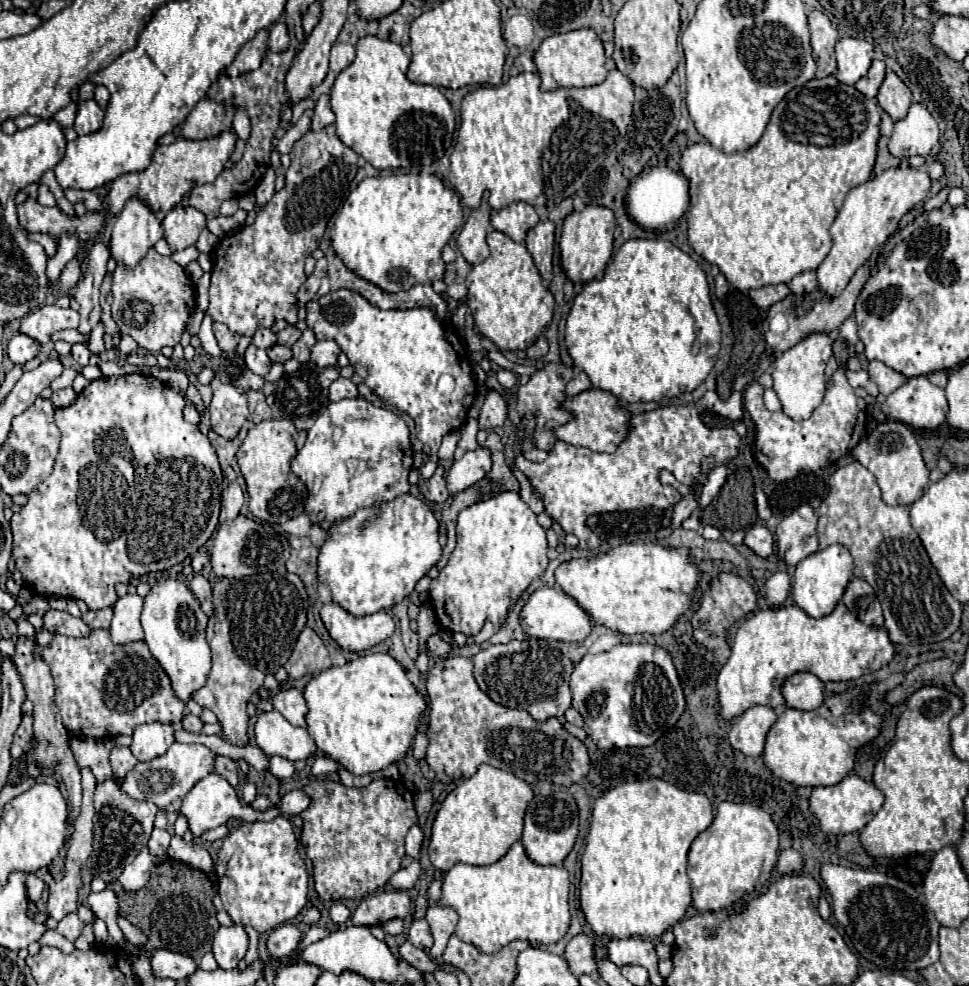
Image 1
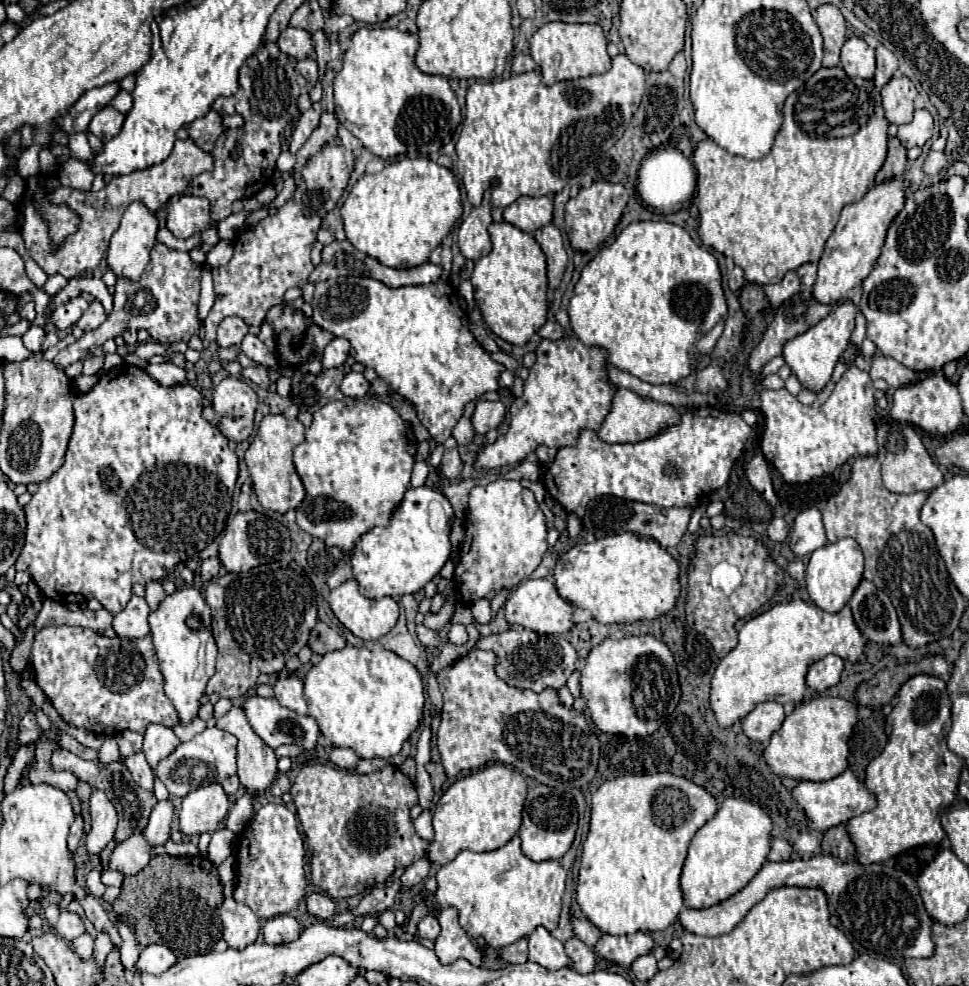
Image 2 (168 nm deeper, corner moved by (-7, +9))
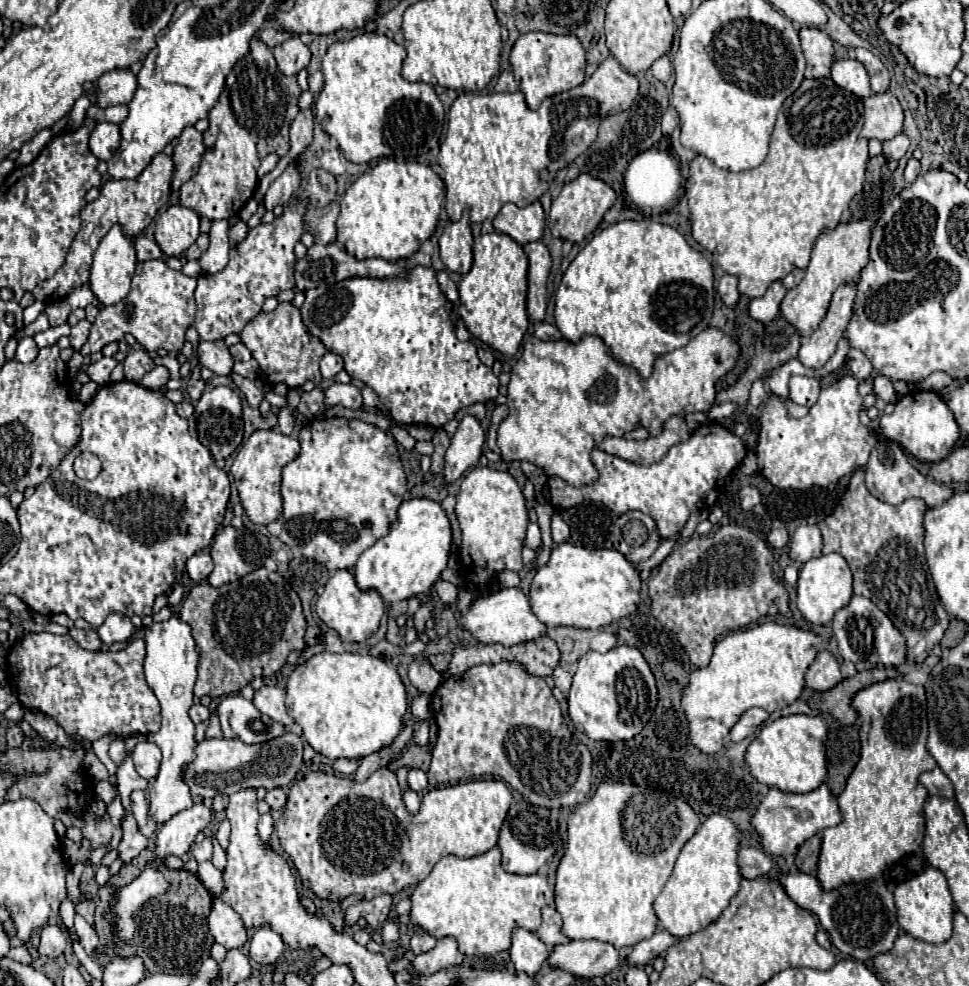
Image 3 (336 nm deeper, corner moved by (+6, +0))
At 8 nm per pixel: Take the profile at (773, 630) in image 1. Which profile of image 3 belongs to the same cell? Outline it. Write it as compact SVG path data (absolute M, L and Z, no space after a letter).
M776 622L756 624L724 636L716 644L710 664L690 674L682 696L694 746L704 754L714 754L724 746L726 734L748 708L760 706L766 712L776 712L794 704L804 688L804 672L814 662L820 646L828 646L824 634Z

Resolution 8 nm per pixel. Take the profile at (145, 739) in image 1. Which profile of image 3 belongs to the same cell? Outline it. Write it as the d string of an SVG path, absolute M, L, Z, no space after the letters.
M140 740L136 744L136 748L132 750L132 760L134 760L134 766L136 766L136 772L150 780L150 778L156 778L158 774L158 768L160 768L160 760L162 760L162 754L158 750L158 746L154 742L148 742L148 740Z

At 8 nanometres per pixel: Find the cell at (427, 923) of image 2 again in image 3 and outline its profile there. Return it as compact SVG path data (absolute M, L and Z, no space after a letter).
M416 930L416 932L412 934L412 940L410 940L410 948L412 948L414 954L428 952L428 950L434 948L434 944L436 944L436 938L430 936L430 934L424 932L424 930Z

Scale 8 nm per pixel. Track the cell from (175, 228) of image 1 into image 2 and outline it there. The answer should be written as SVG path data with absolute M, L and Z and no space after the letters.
M195 195L179 197L167 205L167 213L167 229L179 239L189 239L195 233L201 233L211 221L209 201Z

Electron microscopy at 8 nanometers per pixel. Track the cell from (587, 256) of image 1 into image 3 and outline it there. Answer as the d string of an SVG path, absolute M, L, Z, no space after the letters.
M580 174L574 182L566 184L562 188L560 196L552 202L552 210L548 216L548 228L554 238L568 240L572 244L582 242L588 234L592 234L600 226L602 216L610 210L610 206L614 202L616 202L616 194L608 184L604 184L602 180L596 180L588 174Z

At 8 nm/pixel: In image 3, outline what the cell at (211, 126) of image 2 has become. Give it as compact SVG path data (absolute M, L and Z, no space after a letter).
M186 128L180 138L178 138L178 146L174 148L174 164L176 164L176 172L174 172L174 180L172 180L172 188L178 190L182 182L186 182L188 178L192 178L198 172L200 160L204 154L204 144L202 144L202 132L198 132L196 128Z

